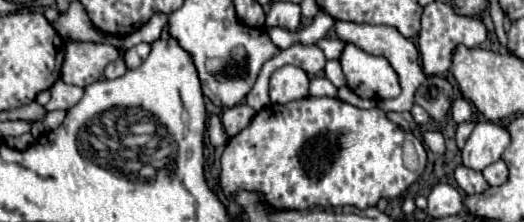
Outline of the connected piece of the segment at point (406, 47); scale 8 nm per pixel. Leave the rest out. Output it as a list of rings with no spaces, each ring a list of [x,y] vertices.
[[[337,22],[335,24],[335,32],[339,36],[339,40],[343,42],[351,42],[359,48],[363,48],[365,52],[369,54],[375,54],[375,56],[385,56],[391,66],[395,68],[397,76],[399,76],[399,82],[401,82],[401,94],[393,100],[379,100],[377,106],[383,110],[383,112],[389,112],[389,110],[395,110],[395,112],[405,112],[405,110],[411,110],[413,106],[413,94],[417,90],[417,86],[427,78],[421,64],[419,64],[419,50],[417,46],[405,38],[399,30],[393,30],[389,26],[371,26],[371,24],[355,24],[355,22]]]

